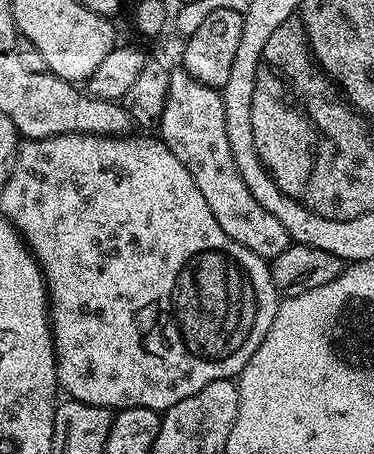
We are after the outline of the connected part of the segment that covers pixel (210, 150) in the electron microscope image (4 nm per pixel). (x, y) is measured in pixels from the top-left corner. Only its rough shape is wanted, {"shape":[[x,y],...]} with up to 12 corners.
{"shape":[[169,71],[161,142],[223,233],[272,261],[287,229],[251,197],[224,94]]}

